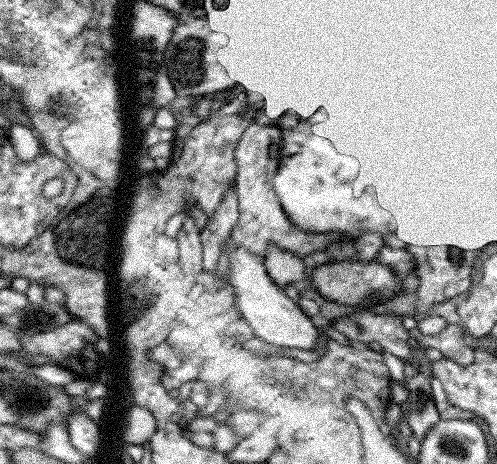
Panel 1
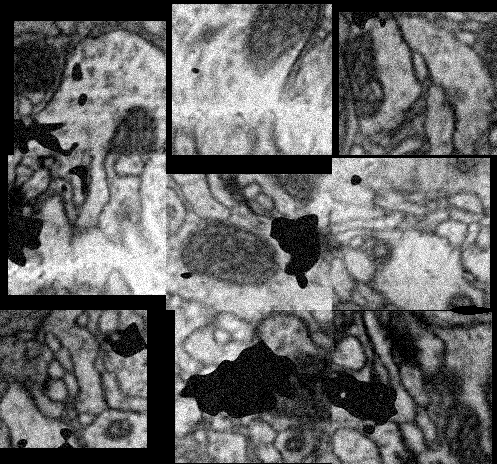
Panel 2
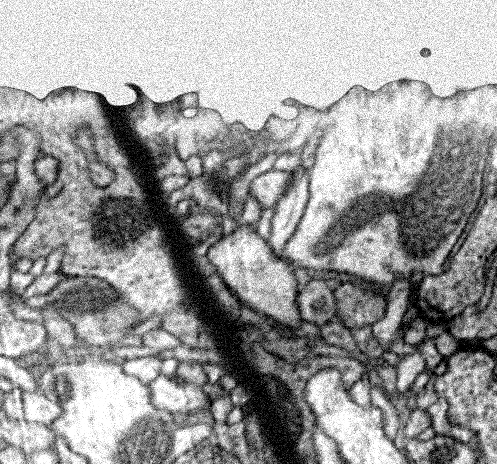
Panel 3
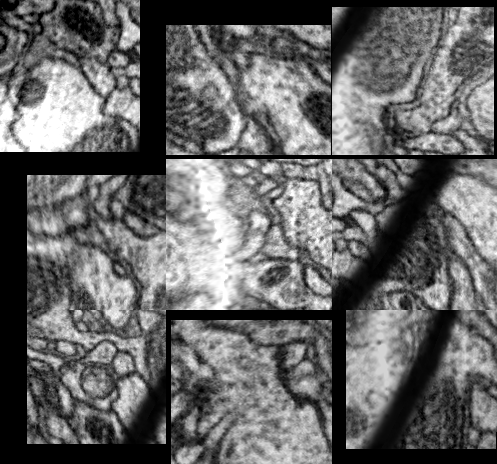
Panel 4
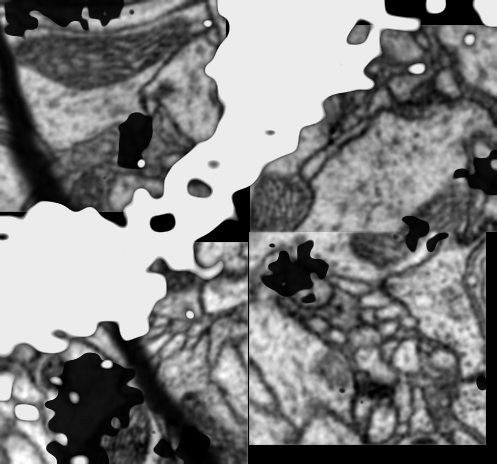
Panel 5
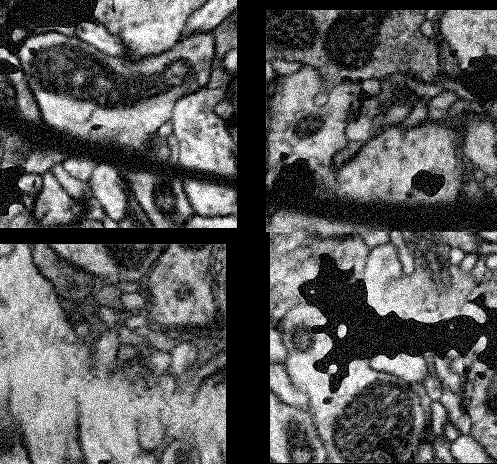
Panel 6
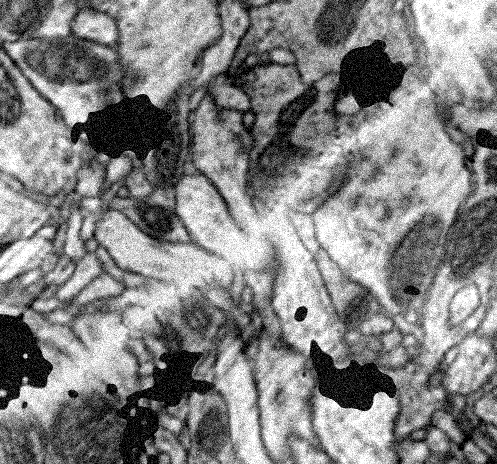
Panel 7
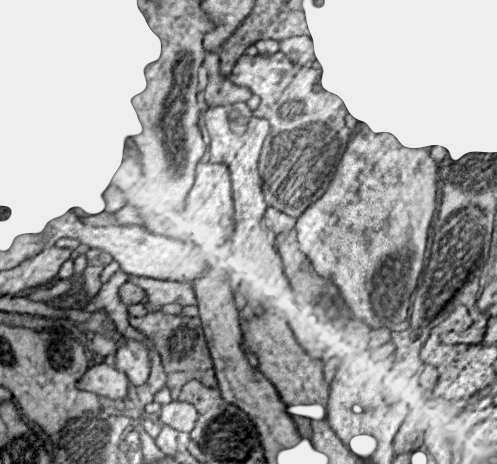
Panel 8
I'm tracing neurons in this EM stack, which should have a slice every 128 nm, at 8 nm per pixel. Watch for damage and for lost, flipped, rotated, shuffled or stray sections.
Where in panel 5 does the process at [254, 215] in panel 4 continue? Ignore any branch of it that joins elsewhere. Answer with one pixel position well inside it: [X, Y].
[403, 392]

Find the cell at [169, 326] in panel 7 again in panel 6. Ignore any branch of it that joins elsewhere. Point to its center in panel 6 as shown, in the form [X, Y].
[434, 280]

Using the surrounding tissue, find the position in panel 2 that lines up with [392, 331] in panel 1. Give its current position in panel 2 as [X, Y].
[69, 318]

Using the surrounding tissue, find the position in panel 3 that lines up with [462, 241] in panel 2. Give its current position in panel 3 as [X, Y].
[160, 384]

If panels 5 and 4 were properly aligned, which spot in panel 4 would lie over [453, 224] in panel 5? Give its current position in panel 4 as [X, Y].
[423, 20]

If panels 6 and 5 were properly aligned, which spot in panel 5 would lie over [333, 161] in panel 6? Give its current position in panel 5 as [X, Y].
[319, 161]

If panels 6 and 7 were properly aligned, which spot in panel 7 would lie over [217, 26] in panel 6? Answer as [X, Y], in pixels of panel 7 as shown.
[245, 15]

